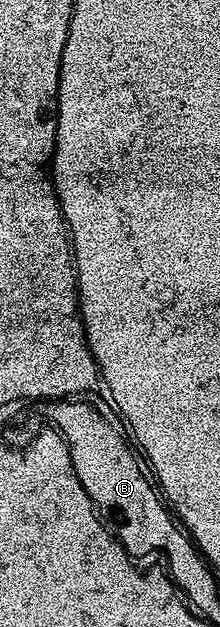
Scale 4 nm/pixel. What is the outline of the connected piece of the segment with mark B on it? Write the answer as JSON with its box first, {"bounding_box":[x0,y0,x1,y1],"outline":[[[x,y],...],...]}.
{"bounding_box":[50,397,179,553],"outline":[[[67,397],[62,402],[63,410],[50,411],[51,418],[54,418],[53,426],[70,445],[72,465],[76,469],[76,477],[80,477],[80,485],[84,485],[88,497],[96,501],[96,505],[100,505],[104,512],[112,513],[116,530],[122,534],[124,548],[136,553],[161,549],[162,535],[170,535],[170,531],[179,526],[172,518],[171,508],[152,482],[151,472],[139,452],[126,444],[127,436],[122,436],[108,416],[101,415],[84,400],[82,397]]]}

